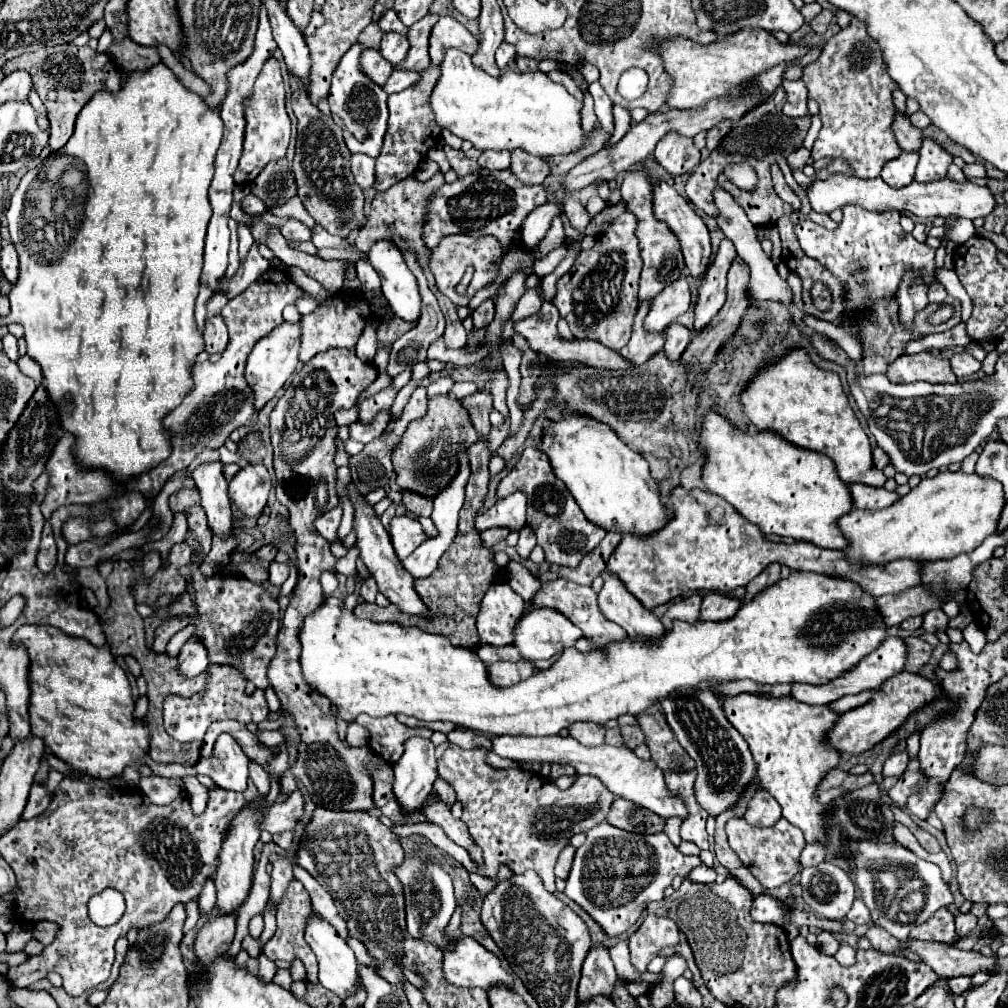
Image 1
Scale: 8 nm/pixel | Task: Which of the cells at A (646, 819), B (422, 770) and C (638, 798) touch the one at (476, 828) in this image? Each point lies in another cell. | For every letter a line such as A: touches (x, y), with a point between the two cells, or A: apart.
A: touches (609, 808)
B: touches (436, 768)
C: touches (598, 780)

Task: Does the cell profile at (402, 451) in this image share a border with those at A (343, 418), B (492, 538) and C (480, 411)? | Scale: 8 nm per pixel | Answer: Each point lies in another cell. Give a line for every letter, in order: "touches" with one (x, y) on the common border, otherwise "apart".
A: apart
B: apart
C: touches (471, 420)

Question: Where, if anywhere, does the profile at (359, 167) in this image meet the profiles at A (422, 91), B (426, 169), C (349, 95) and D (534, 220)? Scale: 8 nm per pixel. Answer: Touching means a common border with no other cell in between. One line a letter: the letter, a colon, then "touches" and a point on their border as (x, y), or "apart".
A: touches (376, 173)
B: apart
C: touches (365, 155)
D: apart

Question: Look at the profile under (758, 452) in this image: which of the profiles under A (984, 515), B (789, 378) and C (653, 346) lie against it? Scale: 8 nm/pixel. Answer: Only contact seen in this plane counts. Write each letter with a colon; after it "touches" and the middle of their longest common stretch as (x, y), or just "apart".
A: touches (852, 511)
B: touches (810, 450)
C: apart

